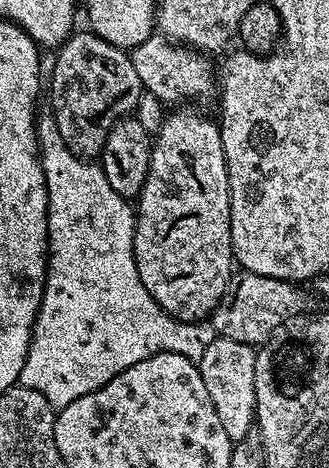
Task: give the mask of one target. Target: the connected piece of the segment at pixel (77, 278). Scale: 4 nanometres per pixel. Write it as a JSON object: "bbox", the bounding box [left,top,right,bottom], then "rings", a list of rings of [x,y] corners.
{"bbox":[19,115,217,410],"rings":[[[40,115],[37,120],[37,131],[39,134],[39,161],[43,164],[43,173],[47,182],[47,277],[43,283],[43,297],[39,313],[35,319],[35,328],[31,332],[31,345],[27,351],[27,361],[25,366],[21,366],[19,384],[24,388],[37,390],[51,404],[52,408],[58,410],[69,406],[69,402],[77,402],[77,398],[85,398],[93,390],[105,386],[117,374],[121,374],[129,366],[149,358],[153,354],[162,352],[172,352],[181,354],[185,358],[198,361],[204,357],[205,350],[209,350],[209,342],[213,342],[217,337],[215,328],[210,322],[192,322],[189,320],[179,320],[175,316],[167,313],[161,305],[145,290],[141,282],[141,274],[137,274],[137,262],[135,261],[135,213],[136,209],[129,205],[128,197],[117,194],[113,186],[109,186],[109,178],[105,178],[102,167],[90,159],[81,158],[65,146],[65,138],[61,138],[61,130],[57,130],[57,122],[54,115]]]}

